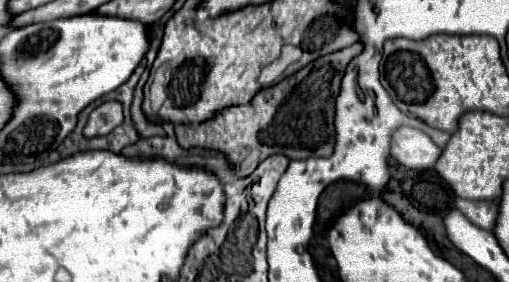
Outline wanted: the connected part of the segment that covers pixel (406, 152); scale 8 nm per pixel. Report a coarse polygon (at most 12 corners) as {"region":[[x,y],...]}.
{"region":[[398,127],[390,155],[430,169],[442,149],[420,129]]}

